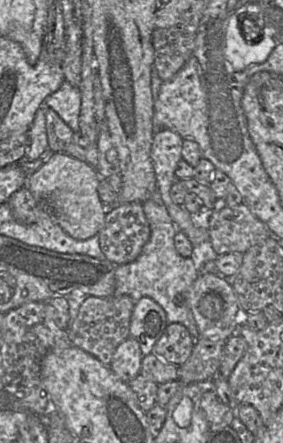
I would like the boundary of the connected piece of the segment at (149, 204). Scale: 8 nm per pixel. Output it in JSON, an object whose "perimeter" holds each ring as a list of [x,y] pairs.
{"perimeter":[[[158,191],[143,203],[143,210],[150,225],[150,239],[133,262],[116,267],[114,296],[127,295],[135,302],[143,297],[151,298],[165,311],[168,324],[182,324],[196,340],[200,338],[198,328],[190,308],[181,302],[180,294],[194,283],[200,273],[190,257],[184,258],[176,251],[174,237],[178,228]]]}

